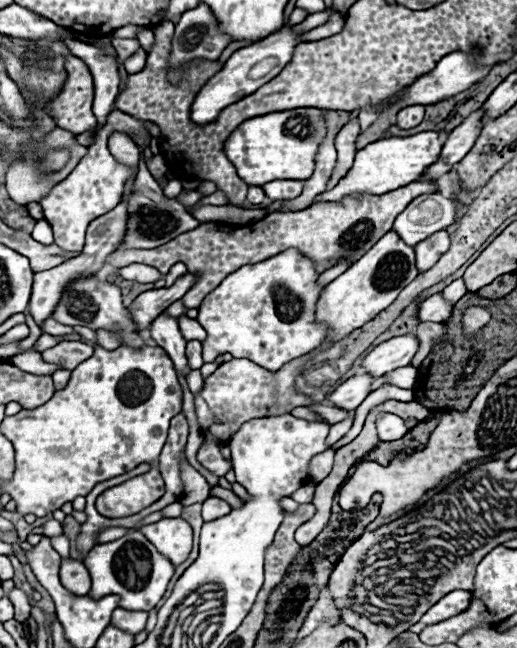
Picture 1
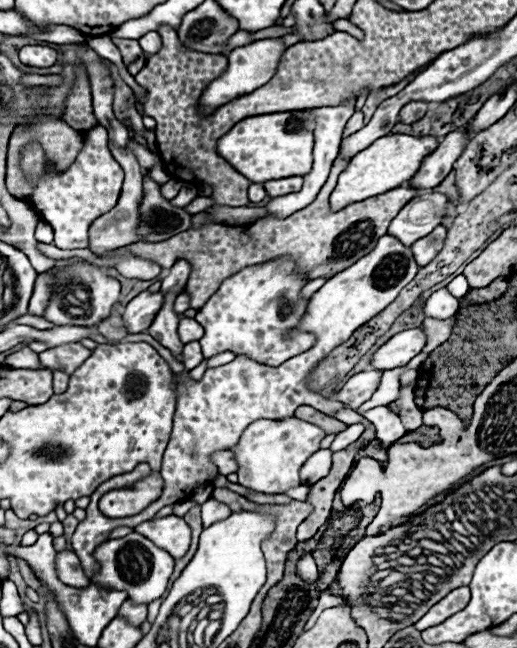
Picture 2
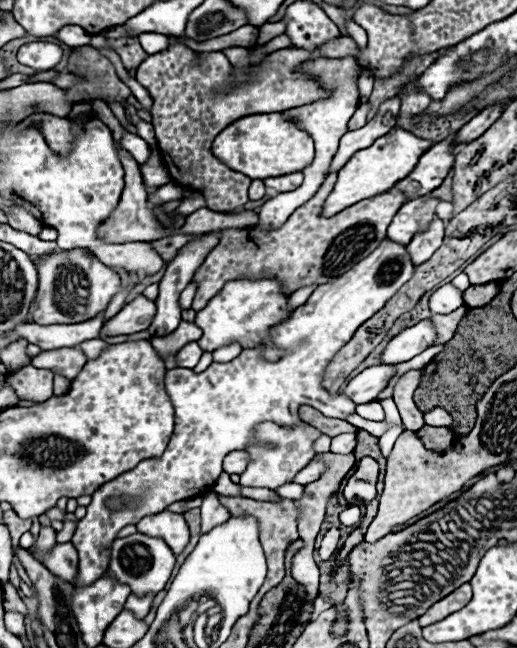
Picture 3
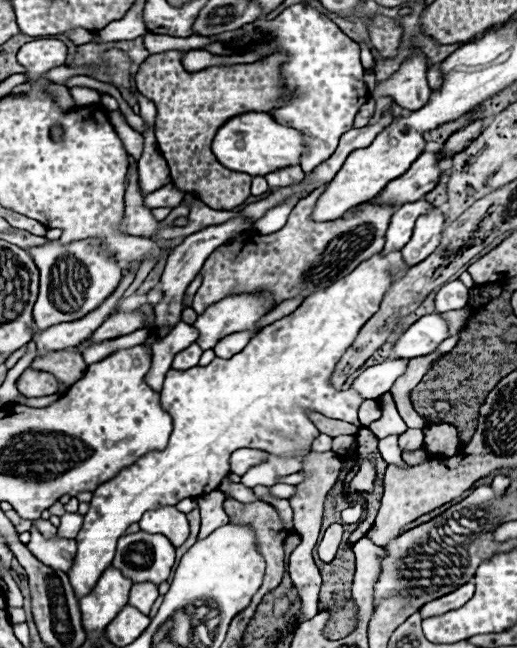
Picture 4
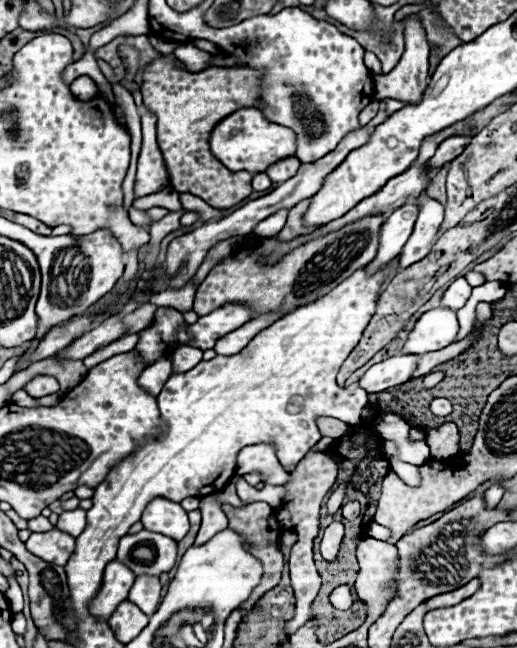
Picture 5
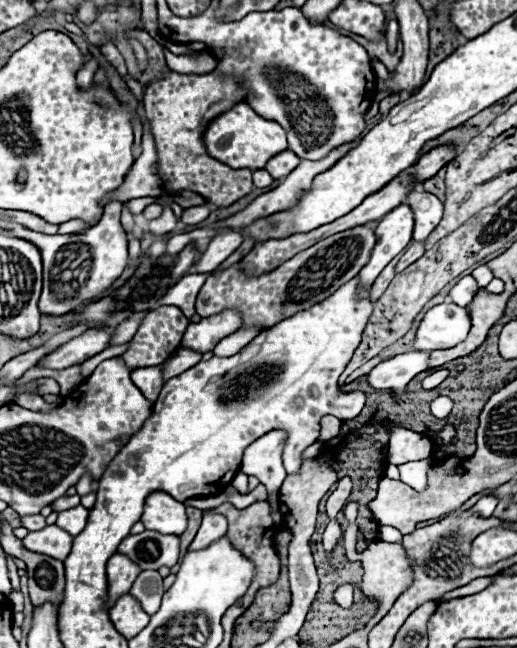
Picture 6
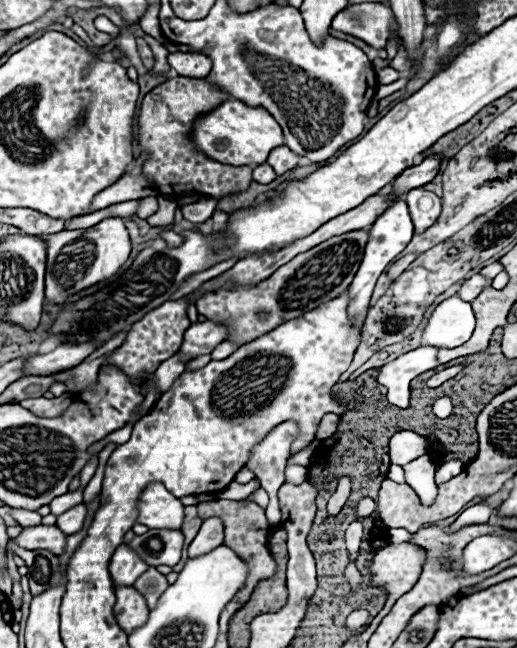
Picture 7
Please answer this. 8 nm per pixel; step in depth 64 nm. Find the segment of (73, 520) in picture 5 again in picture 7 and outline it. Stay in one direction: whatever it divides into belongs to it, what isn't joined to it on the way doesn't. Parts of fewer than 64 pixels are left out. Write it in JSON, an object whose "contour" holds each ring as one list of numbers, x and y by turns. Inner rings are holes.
{"contour":[[80,504,80,506,70,508,70,510,68,510,68,512,64,512,62,516,58,516,56,526,58,526,58,528,62,528,62,532,64,532,64,534,74,534,74,532,78,532,78,530,82,528,84,518,86,518,86,506,84,506,84,504]]}

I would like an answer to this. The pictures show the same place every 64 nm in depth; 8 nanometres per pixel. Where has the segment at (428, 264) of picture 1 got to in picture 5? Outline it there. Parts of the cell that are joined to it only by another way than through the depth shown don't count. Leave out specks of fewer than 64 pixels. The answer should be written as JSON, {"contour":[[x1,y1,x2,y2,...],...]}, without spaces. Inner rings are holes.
{"contour":[[420,194,418,198,414,198,414,204,418,204,418,208,420,208,418,220,414,224,414,232,412,232,410,240,406,242,406,248,400,254,398,270,408,268,410,264,422,260,426,256,426,252,430,252,432,242,436,240,436,232,444,218,444,206,438,200,428,198,426,194]]}

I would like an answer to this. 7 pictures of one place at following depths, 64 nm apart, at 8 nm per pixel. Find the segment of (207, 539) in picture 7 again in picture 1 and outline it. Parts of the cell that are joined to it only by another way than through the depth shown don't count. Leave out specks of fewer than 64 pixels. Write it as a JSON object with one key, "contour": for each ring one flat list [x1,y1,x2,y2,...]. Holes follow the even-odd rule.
{"contour":[[210,496,210,498,202,504,202,518,204,518,204,522,216,520,216,518,220,518,220,516,226,516,230,510,232,510,232,508,230,508,224,500]]}

